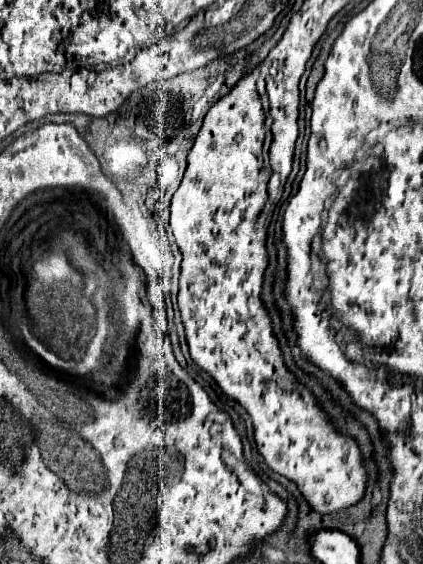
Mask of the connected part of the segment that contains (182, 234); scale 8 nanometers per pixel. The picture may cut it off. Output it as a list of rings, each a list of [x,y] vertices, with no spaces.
[[[236,84],[226,96],[212,104],[194,140],[194,146],[188,152],[188,168],[180,188],[172,196],[170,212],[170,226],[184,256],[178,304],[192,360],[250,414],[254,424],[254,440],[264,462],[276,474],[294,480],[302,496],[316,512],[330,514],[356,504],[364,496],[366,470],[360,462],[360,450],[354,438],[334,430],[328,424],[326,414],[318,408],[314,396],[302,384],[298,384],[284,366],[278,340],[272,334],[268,312],[262,308],[262,276],[268,266],[268,258],[264,244],[266,230],[256,230],[256,220],[266,204],[266,186],[270,178],[262,158],[262,146],[266,138],[264,120],[266,112],[262,110],[258,88]]]

